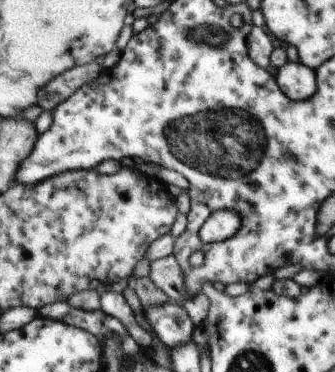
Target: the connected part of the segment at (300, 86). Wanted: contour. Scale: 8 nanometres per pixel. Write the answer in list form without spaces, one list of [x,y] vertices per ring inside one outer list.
[[[300,62],[285,64],[277,71],[276,81],[290,101],[305,101],[315,94],[315,75]]]

